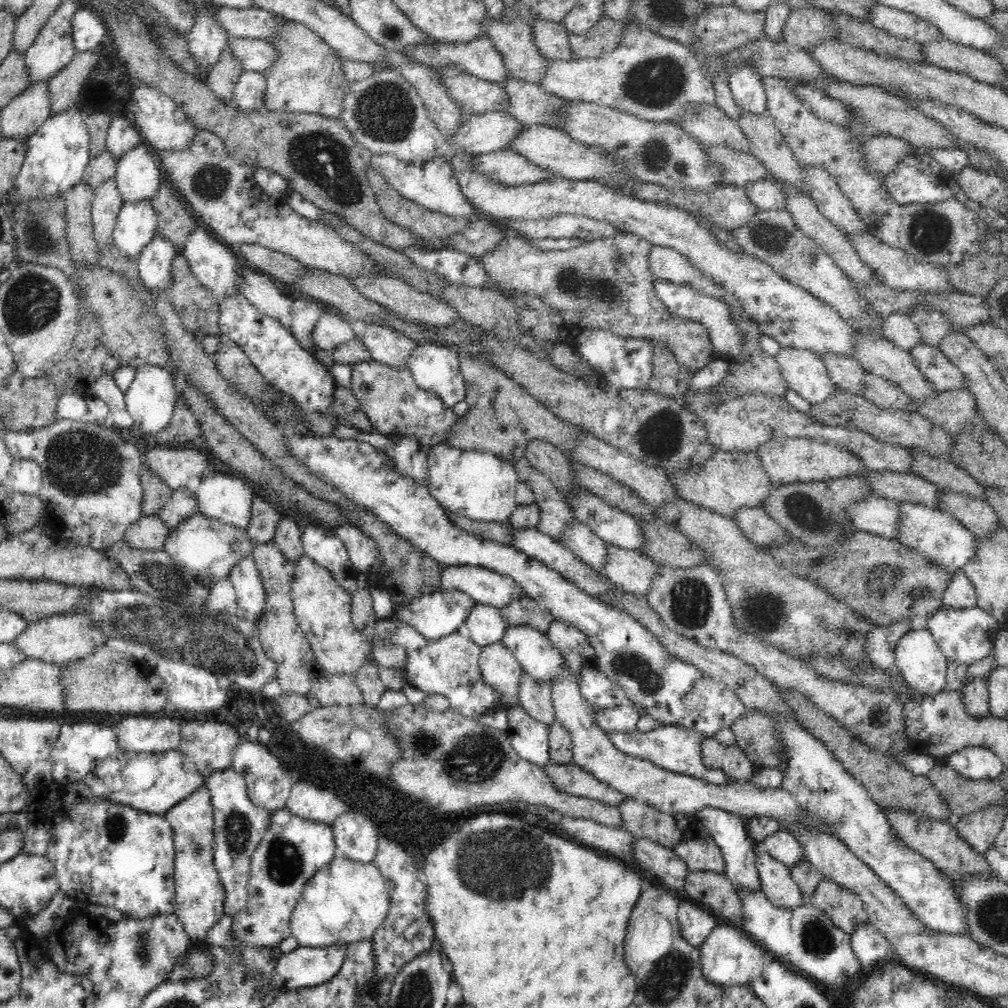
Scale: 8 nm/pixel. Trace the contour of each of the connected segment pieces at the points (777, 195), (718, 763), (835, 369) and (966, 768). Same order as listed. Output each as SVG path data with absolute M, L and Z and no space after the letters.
M773 178L752 182L744 186L744 192L760 211L786 209L786 193L780 181Z
M713 736L704 737L701 753L706 768L720 769L734 782L751 781L754 777L753 765L745 752L736 745L722 744Z
M822 355L821 358L824 360L824 363L828 368L832 382L834 382L834 384L836 384L838 388L845 390L846 392L851 392L856 396L858 396L858 394L860 395L863 394L862 390L864 390L864 381L862 381L862 378L865 377L866 372L854 357L840 357L838 355Z
M980 746L960 749L948 756L947 762L956 773L970 781L998 780L1005 769L995 752Z

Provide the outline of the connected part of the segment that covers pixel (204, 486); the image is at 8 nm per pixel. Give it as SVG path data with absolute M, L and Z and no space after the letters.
M216 474L212 478L202 478L195 493L200 513L245 531L251 519L255 493L244 480Z

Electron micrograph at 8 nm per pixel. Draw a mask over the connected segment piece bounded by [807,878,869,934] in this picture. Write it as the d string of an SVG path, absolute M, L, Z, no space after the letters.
M823 878L820 881L807 902L828 915L840 930L848 934L869 920L861 898L829 879Z

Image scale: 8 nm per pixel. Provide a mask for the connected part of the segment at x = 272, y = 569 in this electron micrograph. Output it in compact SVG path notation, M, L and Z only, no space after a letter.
M273 541L255 545L252 555L266 591L264 612L256 620L258 638L265 653L276 663L275 678L280 684L281 694L293 692L307 697L316 686L320 668L316 664L314 651L294 616L291 586L296 570L295 564L286 559L280 547Z

